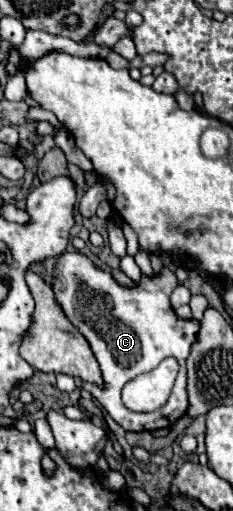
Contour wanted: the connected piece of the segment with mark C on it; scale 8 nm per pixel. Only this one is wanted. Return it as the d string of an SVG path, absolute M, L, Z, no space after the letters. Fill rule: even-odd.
M64 252L58 256L58 262L54 266L52 290L56 302L60 304L64 316L68 316L72 326L88 340L102 370L104 386L90 384L84 380L80 380L78 386L88 390L94 396L94 400L98 400L98 404L124 430L142 432L142 430L170 428L188 410L186 358L188 352L192 350L192 344L196 342L194 334L198 332L198 322L182 320L174 314L170 306L170 294L176 286L178 280L174 272L164 268L164 272L156 274L154 278L142 276L136 288L124 288L112 278L110 272L94 266L94 262L82 252ZM168 356L174 356L178 360L180 372L166 406L150 414L130 412L120 400L124 384L138 374L154 370Z

